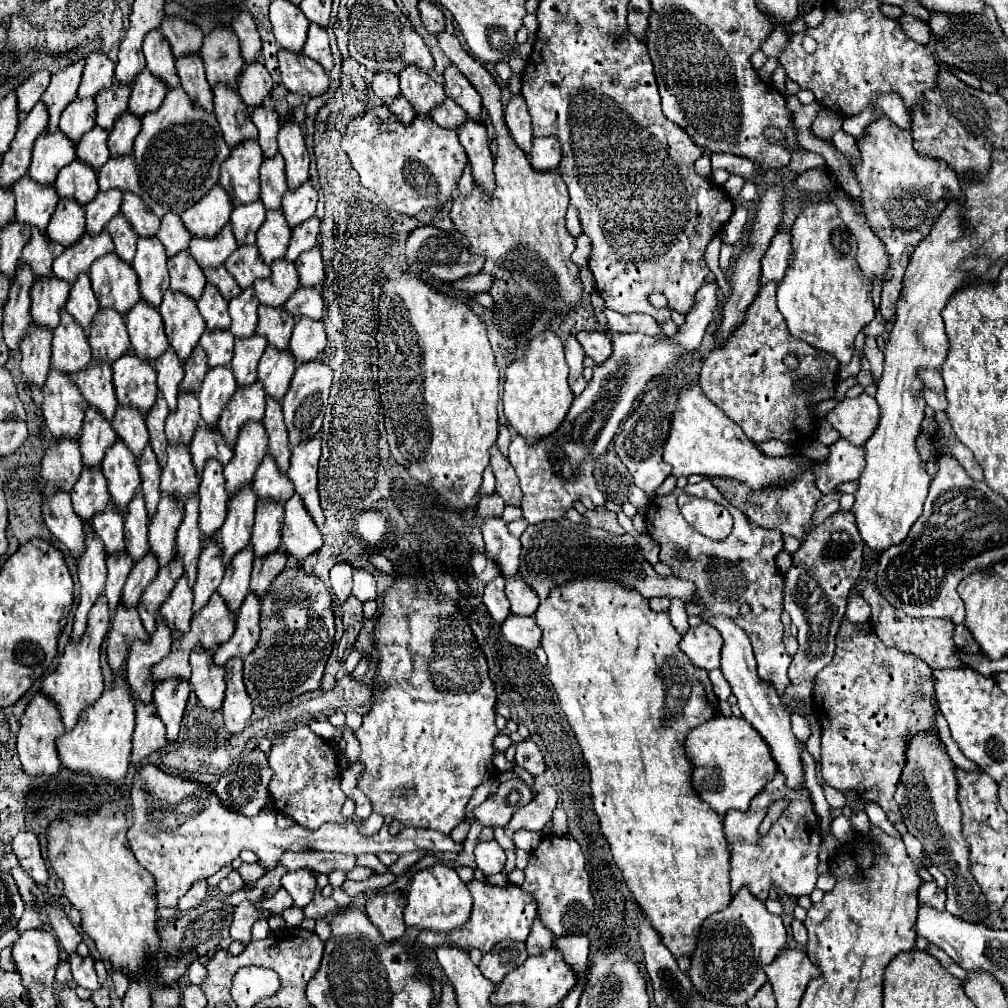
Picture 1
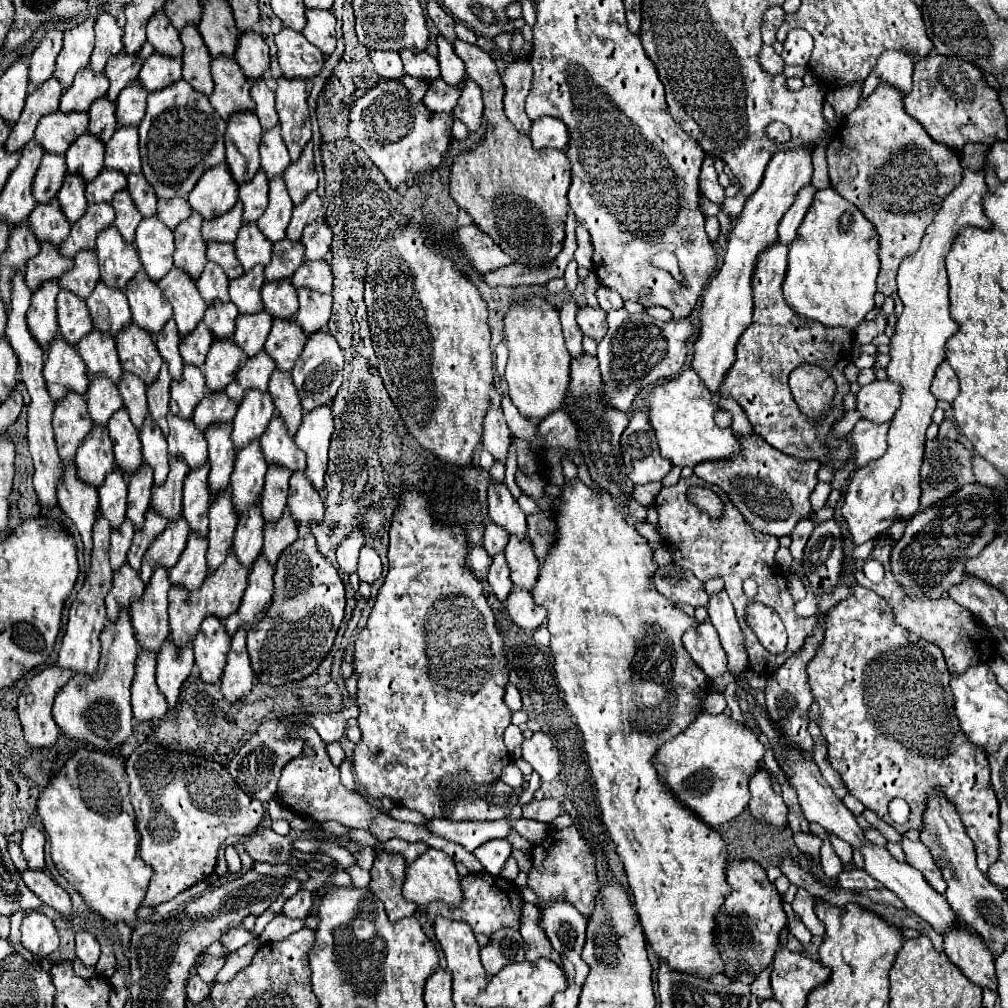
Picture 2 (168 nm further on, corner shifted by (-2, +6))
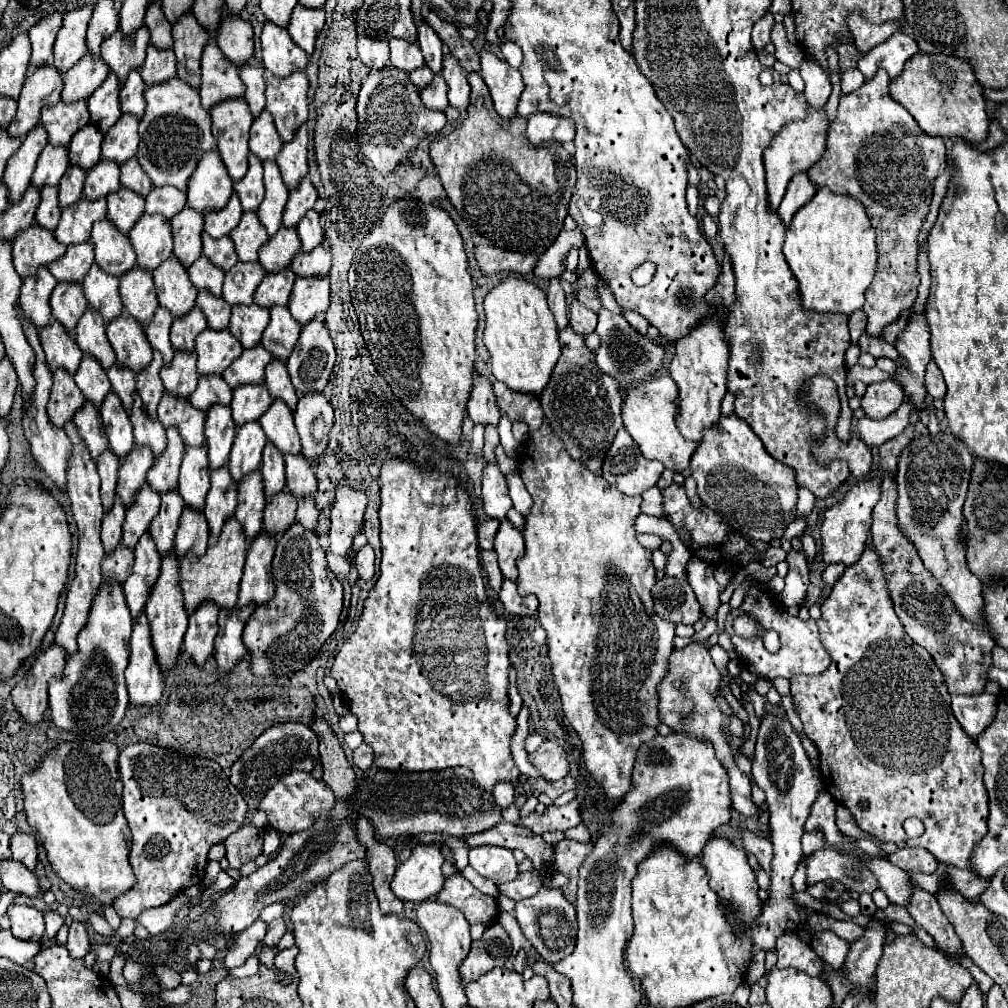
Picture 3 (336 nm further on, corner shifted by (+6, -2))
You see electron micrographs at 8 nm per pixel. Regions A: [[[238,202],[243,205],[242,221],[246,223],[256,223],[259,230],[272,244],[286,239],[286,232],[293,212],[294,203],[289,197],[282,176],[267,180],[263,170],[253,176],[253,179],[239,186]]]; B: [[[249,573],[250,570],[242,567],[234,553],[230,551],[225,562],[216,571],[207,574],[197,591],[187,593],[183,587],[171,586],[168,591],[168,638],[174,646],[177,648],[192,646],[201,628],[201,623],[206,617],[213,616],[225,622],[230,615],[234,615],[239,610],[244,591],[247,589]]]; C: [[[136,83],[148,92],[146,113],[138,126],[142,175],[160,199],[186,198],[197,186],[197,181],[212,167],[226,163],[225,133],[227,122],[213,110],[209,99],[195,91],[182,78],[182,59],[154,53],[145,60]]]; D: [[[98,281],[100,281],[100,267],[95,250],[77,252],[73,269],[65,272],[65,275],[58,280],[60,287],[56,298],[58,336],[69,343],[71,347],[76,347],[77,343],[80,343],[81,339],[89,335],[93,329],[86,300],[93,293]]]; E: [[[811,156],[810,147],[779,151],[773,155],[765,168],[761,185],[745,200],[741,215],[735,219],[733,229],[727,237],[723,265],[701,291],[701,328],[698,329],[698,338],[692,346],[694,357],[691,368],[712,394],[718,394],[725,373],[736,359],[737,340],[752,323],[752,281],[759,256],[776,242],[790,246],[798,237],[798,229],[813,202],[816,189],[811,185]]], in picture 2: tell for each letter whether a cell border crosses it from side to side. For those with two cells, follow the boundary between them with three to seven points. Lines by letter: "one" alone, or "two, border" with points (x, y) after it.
A: two, border (269, 180), (266, 207), (256, 221), (256, 224)
B: one
C: two, border (181, 78), (168, 86), (148, 93)
D: two, border (60, 289), (69, 290), (85, 300)
E: two, border (810, 184), (805, 186), (796, 195), (794, 201), (778, 221), (776, 229), (778, 241)

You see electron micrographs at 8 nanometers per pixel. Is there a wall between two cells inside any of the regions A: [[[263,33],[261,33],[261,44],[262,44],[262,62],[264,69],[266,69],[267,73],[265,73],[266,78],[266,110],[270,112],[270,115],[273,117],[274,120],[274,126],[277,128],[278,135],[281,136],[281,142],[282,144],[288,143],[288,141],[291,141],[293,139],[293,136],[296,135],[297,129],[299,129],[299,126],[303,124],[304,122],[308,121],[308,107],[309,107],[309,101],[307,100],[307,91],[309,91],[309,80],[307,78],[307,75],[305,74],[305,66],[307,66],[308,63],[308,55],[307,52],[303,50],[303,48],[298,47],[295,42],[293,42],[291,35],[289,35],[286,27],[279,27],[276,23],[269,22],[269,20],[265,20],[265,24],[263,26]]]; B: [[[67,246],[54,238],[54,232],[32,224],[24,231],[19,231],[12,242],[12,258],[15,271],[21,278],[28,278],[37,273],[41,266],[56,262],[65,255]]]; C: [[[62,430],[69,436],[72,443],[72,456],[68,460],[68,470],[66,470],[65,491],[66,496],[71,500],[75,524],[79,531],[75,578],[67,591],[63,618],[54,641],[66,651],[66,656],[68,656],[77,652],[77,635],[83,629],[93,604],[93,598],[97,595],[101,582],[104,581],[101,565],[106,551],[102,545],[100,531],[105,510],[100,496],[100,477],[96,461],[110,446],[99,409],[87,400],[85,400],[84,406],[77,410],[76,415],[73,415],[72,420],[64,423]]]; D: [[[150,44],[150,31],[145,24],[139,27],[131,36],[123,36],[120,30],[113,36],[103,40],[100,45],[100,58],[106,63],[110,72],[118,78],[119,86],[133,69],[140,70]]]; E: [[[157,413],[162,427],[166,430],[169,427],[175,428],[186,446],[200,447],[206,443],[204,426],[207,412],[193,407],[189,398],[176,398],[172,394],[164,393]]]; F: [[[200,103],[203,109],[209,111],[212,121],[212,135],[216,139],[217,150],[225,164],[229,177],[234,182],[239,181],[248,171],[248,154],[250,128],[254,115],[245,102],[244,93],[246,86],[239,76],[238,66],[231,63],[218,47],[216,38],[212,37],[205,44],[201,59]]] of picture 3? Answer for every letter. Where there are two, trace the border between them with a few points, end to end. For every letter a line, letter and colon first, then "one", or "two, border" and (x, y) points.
A: two, border (304, 70), (295, 70), (286, 76), (267, 73)
B: one
C: two, border (72, 420), (71, 422), (76, 427), (77, 435), (95, 462)
D: one
E: one
F: two, border (243, 97), (219, 101), (209, 111)

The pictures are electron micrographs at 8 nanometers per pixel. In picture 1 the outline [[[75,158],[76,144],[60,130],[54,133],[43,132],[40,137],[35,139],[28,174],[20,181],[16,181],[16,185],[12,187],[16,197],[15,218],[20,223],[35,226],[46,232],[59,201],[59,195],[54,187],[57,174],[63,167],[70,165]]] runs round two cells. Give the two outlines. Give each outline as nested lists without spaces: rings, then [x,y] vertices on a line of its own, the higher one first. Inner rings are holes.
[[[58,130],[35,139],[28,176],[42,185],[54,184],[59,171],[76,158],[76,144]]]
[[[26,175],[12,188],[16,197],[15,218],[46,232],[59,201],[54,184],[42,185]]]

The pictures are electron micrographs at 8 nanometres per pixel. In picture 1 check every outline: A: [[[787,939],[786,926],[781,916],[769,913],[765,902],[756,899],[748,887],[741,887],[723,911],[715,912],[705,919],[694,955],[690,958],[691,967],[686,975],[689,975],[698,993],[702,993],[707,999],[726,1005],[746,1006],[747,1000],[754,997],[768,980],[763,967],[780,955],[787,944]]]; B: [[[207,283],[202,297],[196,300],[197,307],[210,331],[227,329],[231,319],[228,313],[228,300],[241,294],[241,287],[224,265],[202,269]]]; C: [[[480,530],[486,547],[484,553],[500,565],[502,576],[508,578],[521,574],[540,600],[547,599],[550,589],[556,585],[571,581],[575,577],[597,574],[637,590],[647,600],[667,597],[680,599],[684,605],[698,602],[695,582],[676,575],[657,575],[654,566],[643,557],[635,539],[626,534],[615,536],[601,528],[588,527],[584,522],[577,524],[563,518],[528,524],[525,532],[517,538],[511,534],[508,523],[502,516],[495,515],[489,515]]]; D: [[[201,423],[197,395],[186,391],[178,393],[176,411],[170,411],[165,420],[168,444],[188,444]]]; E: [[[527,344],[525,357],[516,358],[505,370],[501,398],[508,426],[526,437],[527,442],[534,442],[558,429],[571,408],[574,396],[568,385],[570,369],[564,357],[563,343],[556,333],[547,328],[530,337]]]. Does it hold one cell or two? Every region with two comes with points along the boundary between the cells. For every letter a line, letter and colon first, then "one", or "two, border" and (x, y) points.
A: one
B: two, border (207, 282), (209, 281), (227, 300)
C: two, border (520, 538), (521, 551), (519, 554), (518, 573)
D: one
E: one

